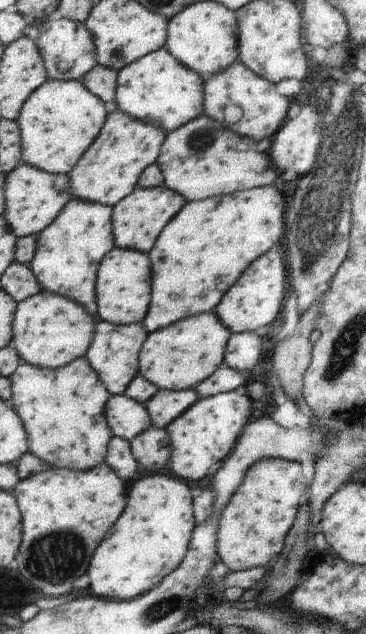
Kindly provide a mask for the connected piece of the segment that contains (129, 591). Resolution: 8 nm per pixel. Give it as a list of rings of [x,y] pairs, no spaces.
[[[163,472],[150,474],[141,480],[136,480],[129,493],[129,506],[125,508],[125,512],[111,528],[109,536],[103,540],[103,544],[97,550],[97,556],[93,558],[93,564],[89,568],[92,592],[103,598],[119,596],[122,601],[133,600],[146,592],[151,592],[173,571],[176,571],[188,555],[191,534],[196,527],[196,516],[194,515],[196,493],[187,486],[187,483],[179,480],[179,477],[167,476]]]

